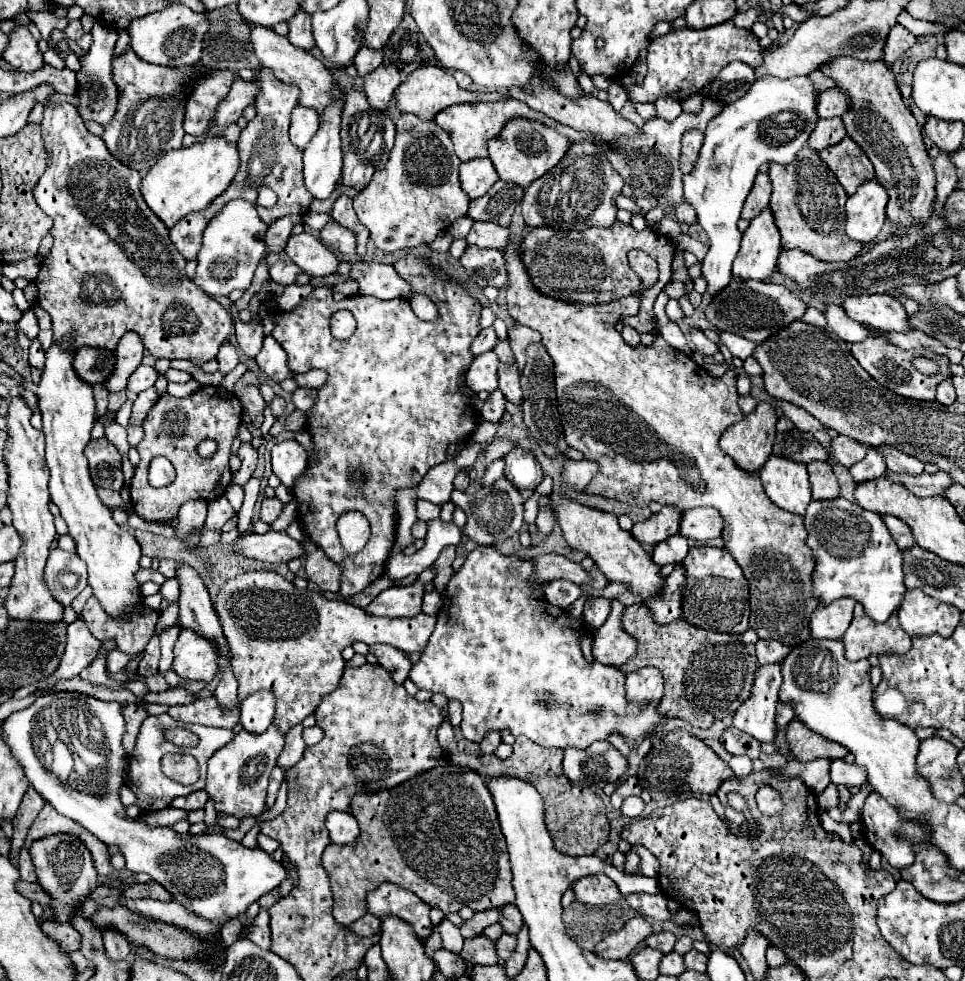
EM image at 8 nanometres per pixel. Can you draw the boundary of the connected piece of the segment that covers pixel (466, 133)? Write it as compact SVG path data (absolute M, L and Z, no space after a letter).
M505 99L505 101L495 101L495 103L465 103L465 105L453 105L453 107L447 107L443 109L437 117L435 117L435 123L445 129L449 135L451 135L451 141L455 145L455 153L461 161L469 161L469 159L477 159L477 157L487 157L487 141L491 137L497 137L499 131L503 129L503 125L513 119L513 117L527 117L527 119L535 119L535 121L541 121L553 129L557 129L559 133L567 135L569 141L579 141L583 137L587 137L585 133L581 131L575 131L567 125L561 125L549 117L545 117L543 113L537 113L533 109L529 109L523 101L517 101L517 99Z

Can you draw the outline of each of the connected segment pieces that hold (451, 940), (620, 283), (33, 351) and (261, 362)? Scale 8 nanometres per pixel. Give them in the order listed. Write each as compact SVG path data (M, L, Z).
M447 917L439 925L439 933L443 939L443 947L451 953L459 953L463 949L463 937L459 933L459 927L455 927Z
M615 221L609 229L585 229L583 233L559 233L555 229L539 227L531 229L521 243L521 257L523 265L531 277L531 283L541 289L543 295L573 301L573 303L585 303L585 305L597 305L597 303L611 303L619 297L627 297L635 291L635 285L639 281L635 279L635 273L631 271L627 263L627 251L641 249L649 255L653 255L659 261L661 277L659 281L647 289L641 295L641 309L633 317L621 317L624 325L629 325L639 334L650 333L654 329L655 313L653 303L657 295L663 291L663 287L672 279L672 262L675 255L675 245L671 239L651 231L643 229L637 231L627 223Z
M33 339L31 347L29 347L29 365L43 371L43 363L45 363L45 353L41 349L41 343L39 343L39 339Z
M269 335L263 341L263 349L255 357L259 369L273 381L283 381L289 379L293 373L287 367L287 355L281 349L281 345Z

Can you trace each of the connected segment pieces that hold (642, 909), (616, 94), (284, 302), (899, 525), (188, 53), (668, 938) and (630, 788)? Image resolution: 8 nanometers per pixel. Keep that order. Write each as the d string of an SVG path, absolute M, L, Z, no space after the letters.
M635 893L629 895L629 903L635 911L639 911L643 917L653 917L659 921L674 920L674 915L667 909L667 897L665 895L647 895L647 893Z
M611 81L611 87L607 89L607 93L609 93L609 103L613 105L613 109L621 109L625 103L627 103L627 91L617 83L617 81Z
M291 283L285 287L285 291L281 293L281 297L277 297L277 307L281 311L291 311L295 309L309 293L313 291L313 287L307 283L307 285L297 285L297 283Z
M881 515L881 519L883 519L883 523L887 525L891 537L895 539L895 543L899 545L901 551L903 551L903 549L909 549L911 545L915 545L915 539L913 539L913 535L911 535L911 529L909 529L903 521L899 521L897 517L891 517L891 515Z
M171 5L163 11L149 13L141 19L131 21L127 33L131 37L131 49L135 51L135 55L139 55L139 59L155 65L183 67L199 61L203 49L203 37L207 29L209 29L209 21L205 15L193 13L183 5Z
M661 931L661 933L655 933L655 935L647 937L645 945L647 945L647 947L653 947L653 949L659 949L661 953L669 953L669 951L673 951L675 941L677 941L677 937L675 937L673 933Z
M636 776L627 777L618 789L610 796L610 801L613 807L619 809L623 799L631 796L640 796L642 787L639 787L639 779Z

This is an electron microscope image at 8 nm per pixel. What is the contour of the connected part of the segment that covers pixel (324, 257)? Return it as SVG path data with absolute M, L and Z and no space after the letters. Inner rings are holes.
M309 233L291 235L285 247L287 257L309 277L325 277L337 271L341 259Z

